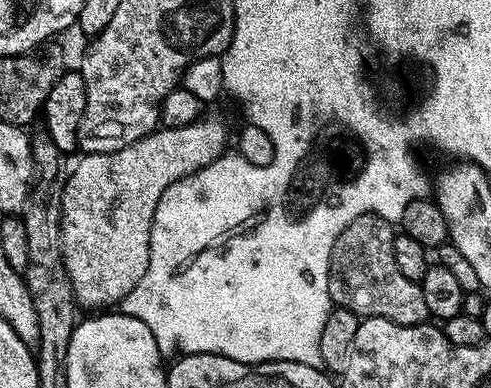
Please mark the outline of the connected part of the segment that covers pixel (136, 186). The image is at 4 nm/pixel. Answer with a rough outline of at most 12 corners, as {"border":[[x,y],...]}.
{"border":[[207,113],[62,186],[62,266],[86,312],[150,263],[162,193],[227,149]]}

